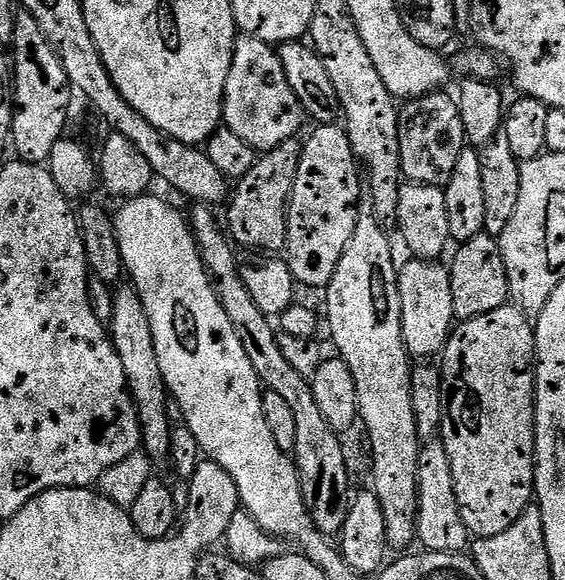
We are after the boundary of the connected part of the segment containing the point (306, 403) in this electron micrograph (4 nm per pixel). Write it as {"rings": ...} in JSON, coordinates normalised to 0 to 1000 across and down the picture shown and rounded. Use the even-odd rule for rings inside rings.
{"rings":[[[361,353],[345,355],[338,374],[336,393],[347,416],[354,445],[368,472],[382,486],[384,505],[389,519],[400,529],[400,540],[407,553],[414,557],[419,579],[428,588],[435,612],[448,628],[451,643],[462,662],[485,679],[492,679],[513,702],[517,721],[522,726],[524,750],[520,764],[526,771],[520,779],[520,797],[527,812],[531,840],[536,847],[540,867],[549,878],[573,878],[577,867],[584,866],[588,843],[584,833],[595,833],[602,847],[616,840],[616,816],[612,812],[612,788],[602,764],[604,755],[593,741],[570,719],[561,695],[556,691],[550,662],[519,631],[510,626],[501,605],[496,602],[494,583],[480,564],[480,552],[457,534],[441,498],[423,476],[421,448],[414,443],[412,421],[388,395],[375,367]],[[577,866],[577,867],[573,867]]]}

